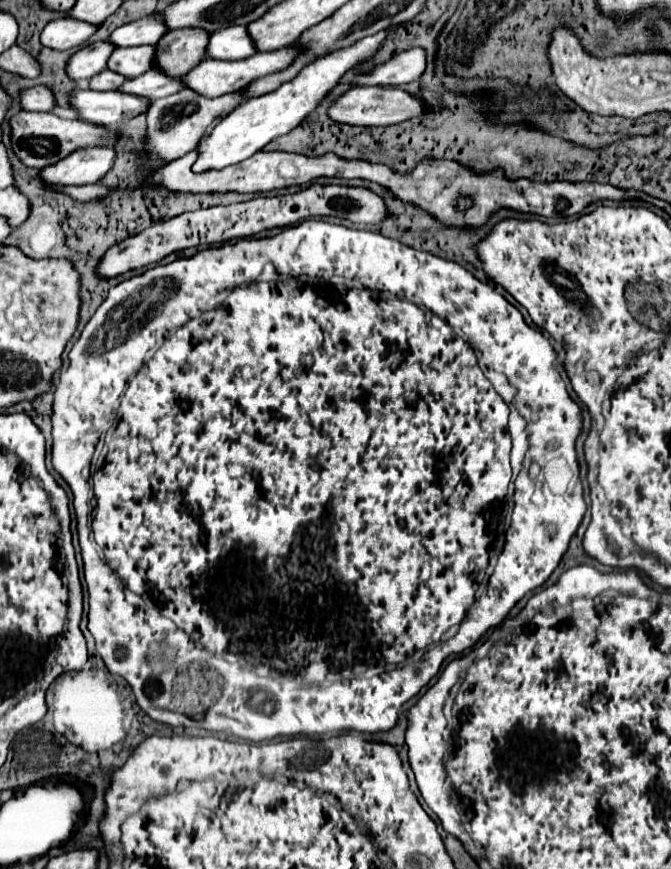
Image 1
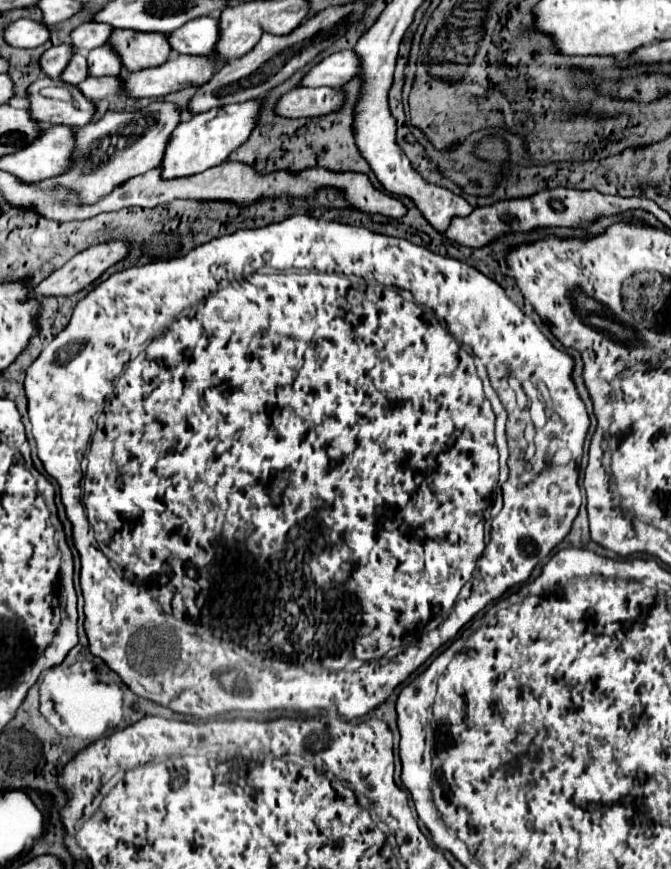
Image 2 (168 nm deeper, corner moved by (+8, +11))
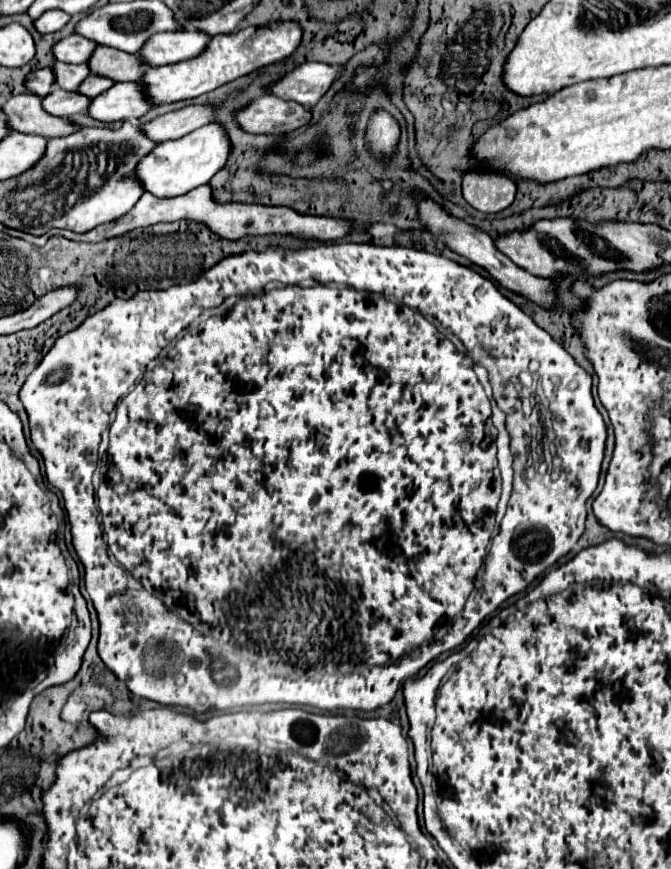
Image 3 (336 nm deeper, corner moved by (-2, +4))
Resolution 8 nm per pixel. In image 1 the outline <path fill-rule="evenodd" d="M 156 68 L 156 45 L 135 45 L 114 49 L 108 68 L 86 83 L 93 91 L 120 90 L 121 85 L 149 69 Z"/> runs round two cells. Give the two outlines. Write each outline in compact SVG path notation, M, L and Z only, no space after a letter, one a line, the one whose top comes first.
M135 45L114 49L108 69L130 79L156 68L156 45Z
M105 69L96 76L93 76L89 82L86 83L87 88L93 91L115 91L120 90L121 85L124 85L126 81L131 80L128 77L121 76L121 73L111 71L111 69Z

